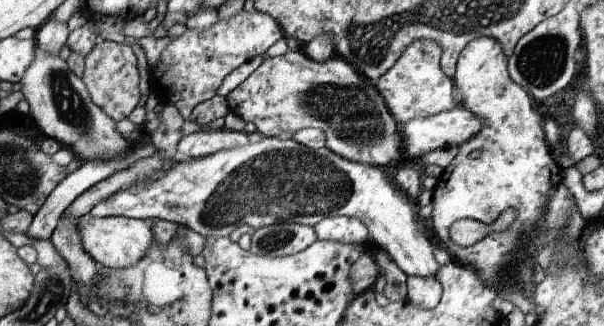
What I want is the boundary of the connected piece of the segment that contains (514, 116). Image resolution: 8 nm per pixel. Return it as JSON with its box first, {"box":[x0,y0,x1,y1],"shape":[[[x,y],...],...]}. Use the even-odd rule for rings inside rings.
{"box":[377,36,566,293],"shape":[[[489,36],[472,39],[459,54],[456,70],[451,78],[441,69],[439,64],[441,55],[442,49],[437,42],[415,40],[405,48],[392,69],[377,80],[377,91],[380,91],[385,98],[385,103],[388,104],[389,111],[396,116],[398,124],[407,123],[413,118],[434,116],[457,107],[464,107],[484,119],[486,124],[482,130],[468,142],[459,145],[459,153],[443,170],[442,176],[437,179],[432,191],[431,223],[433,223],[435,233],[439,235],[442,247],[447,250],[453,263],[473,270],[482,284],[493,289],[495,293],[499,293],[499,289],[508,286],[517,286],[519,289],[520,285],[517,285],[511,268],[520,264],[524,258],[521,243],[525,243],[531,232],[542,223],[550,194],[561,183],[564,183],[566,171],[553,157],[553,151],[544,136],[543,119],[533,110],[530,95],[511,79],[507,69],[508,56],[503,51],[500,42]],[[475,149],[481,151],[479,157],[469,157],[469,153]],[[509,207],[515,207],[518,210],[518,217],[513,228],[486,235],[481,241],[468,248],[457,245],[451,239],[450,229],[457,220],[472,219],[490,224]]]}

